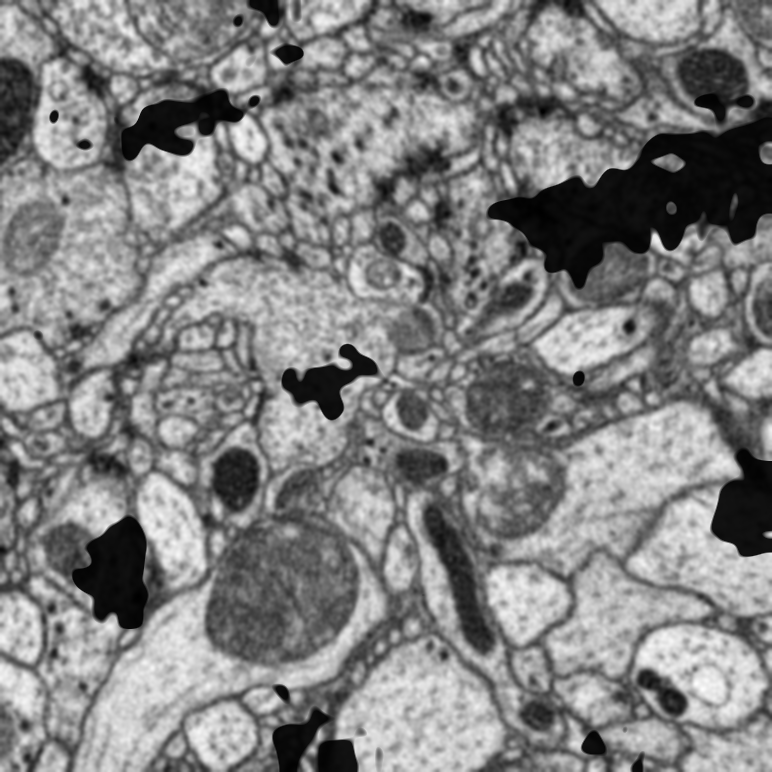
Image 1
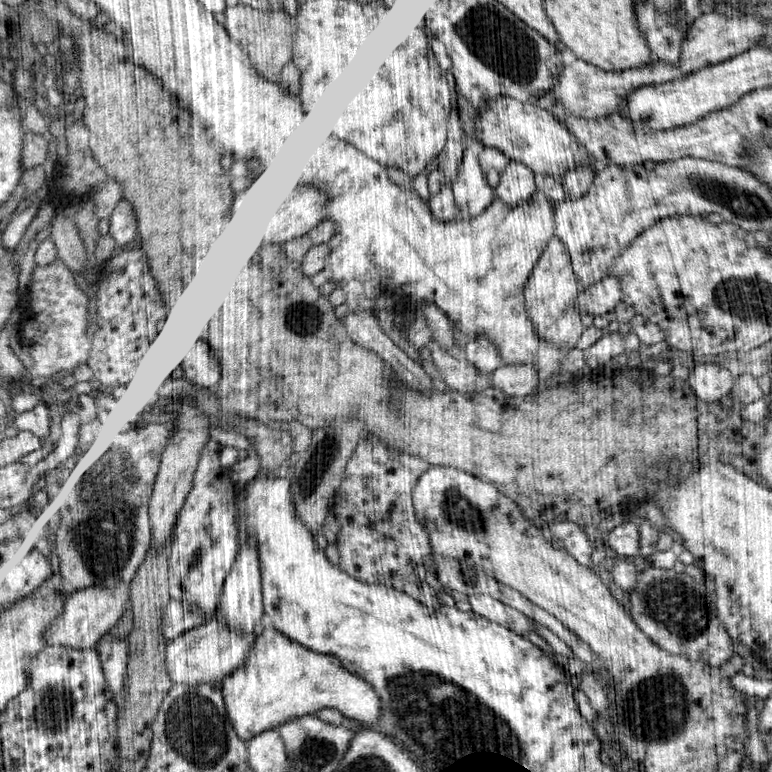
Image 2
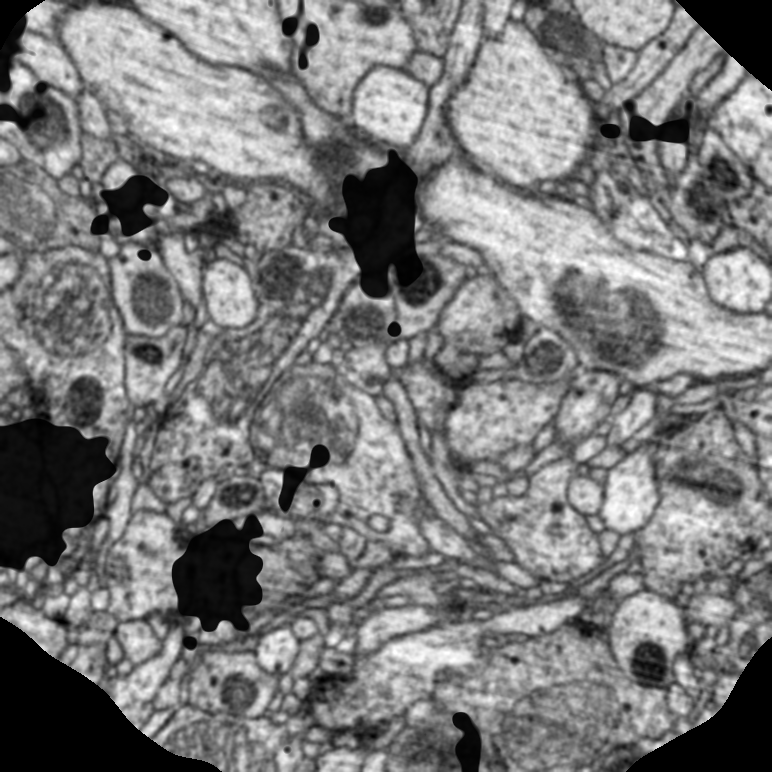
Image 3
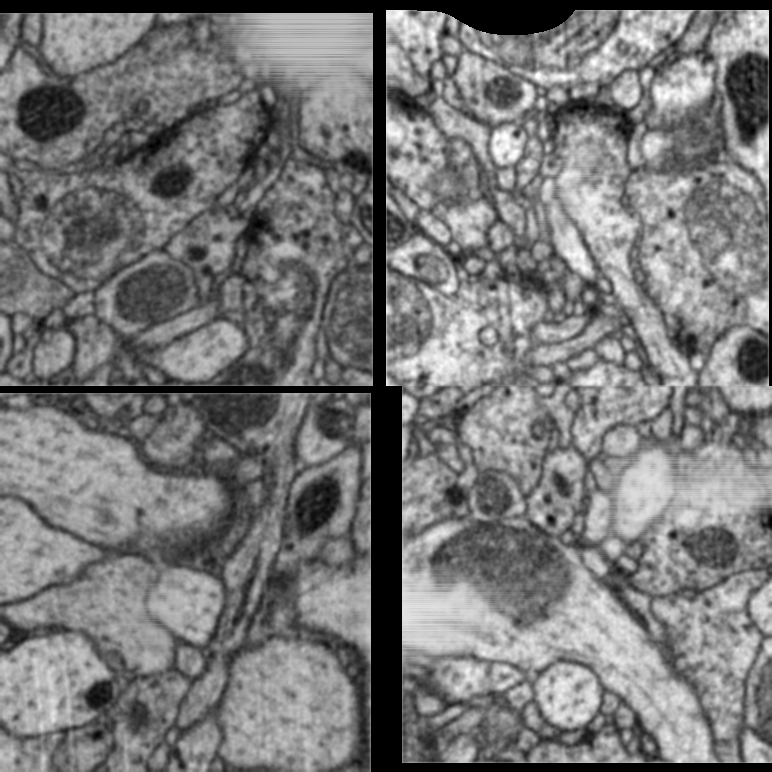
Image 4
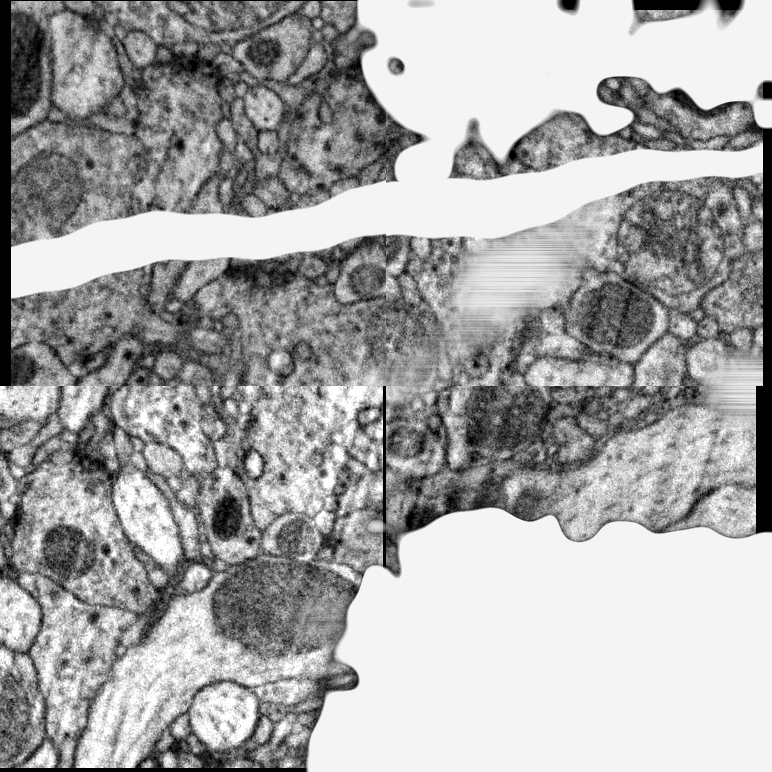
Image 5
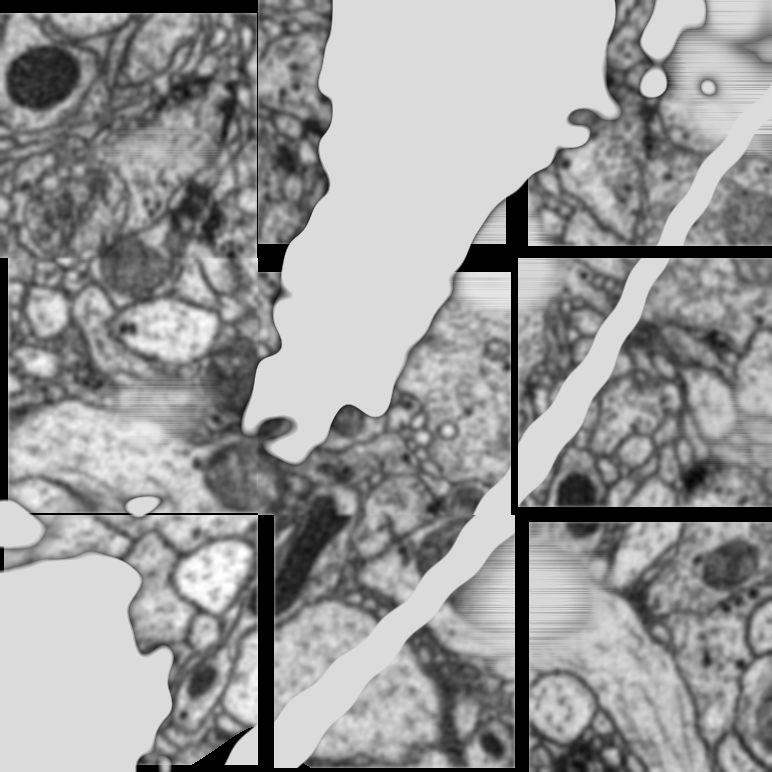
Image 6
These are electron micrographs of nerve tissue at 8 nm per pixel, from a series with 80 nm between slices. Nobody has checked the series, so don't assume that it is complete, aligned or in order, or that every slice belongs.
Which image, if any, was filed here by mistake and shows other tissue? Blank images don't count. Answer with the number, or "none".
2

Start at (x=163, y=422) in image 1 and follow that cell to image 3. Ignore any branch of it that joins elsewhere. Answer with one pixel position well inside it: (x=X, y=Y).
(x=585, y=493)

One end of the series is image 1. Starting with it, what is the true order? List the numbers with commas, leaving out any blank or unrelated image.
1, 6, 5, 4, 3

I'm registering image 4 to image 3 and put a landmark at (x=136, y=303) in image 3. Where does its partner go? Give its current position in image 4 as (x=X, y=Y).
(x=139, y=279)

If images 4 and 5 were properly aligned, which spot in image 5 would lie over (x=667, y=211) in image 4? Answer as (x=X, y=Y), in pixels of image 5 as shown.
(x=104, y=180)

